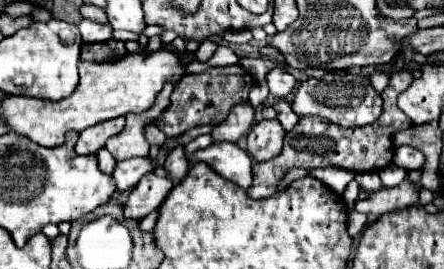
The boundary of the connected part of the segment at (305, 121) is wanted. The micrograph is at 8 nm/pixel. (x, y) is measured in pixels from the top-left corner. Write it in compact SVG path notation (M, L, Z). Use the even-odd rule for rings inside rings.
M395 71L389 87L383 91L383 115L379 117L377 123L369 125L369 127L353 127L353 129L345 129L345 127L337 127L333 123L323 123L317 117L303 117L299 119L297 127L285 135L285 145L283 151L279 155L279 159L267 161L267 163L255 163L253 165L253 183L247 189L247 195L253 199L265 199L269 195L273 195L275 185L279 183L279 179L293 167L303 167L303 169L313 169L313 167L341 167L353 173L367 173L367 171L381 171L385 167L391 165L393 161L393 135L397 131L409 129L413 123L411 119L401 113L401 109L397 107L397 95L401 91L405 91L409 87L409 83L413 81L413 75L407 71Z

